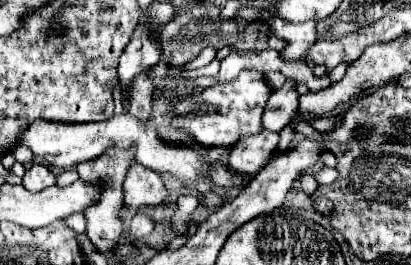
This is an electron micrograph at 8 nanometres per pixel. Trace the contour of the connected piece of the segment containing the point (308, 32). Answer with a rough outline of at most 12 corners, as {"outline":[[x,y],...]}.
{"outline":[[274,16],[270,26],[288,42],[284,60],[302,60],[318,38],[314,20],[294,24]]}

